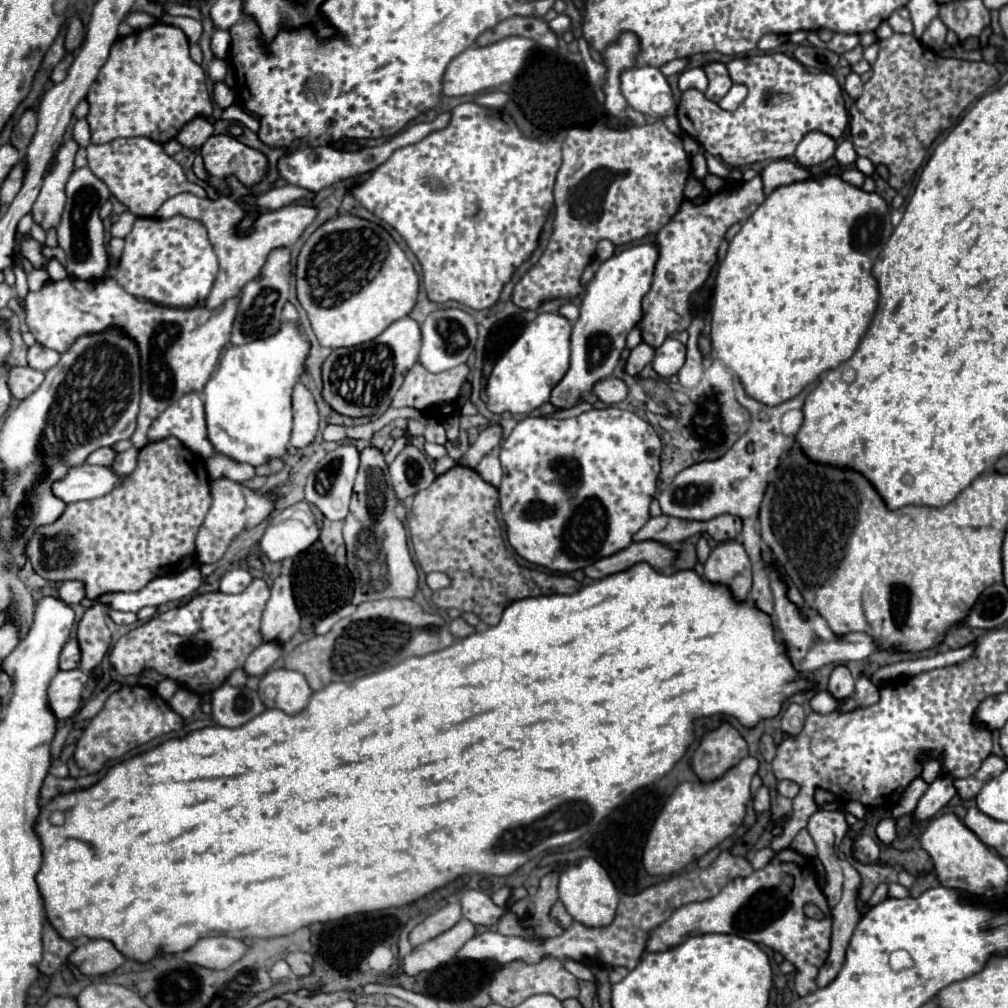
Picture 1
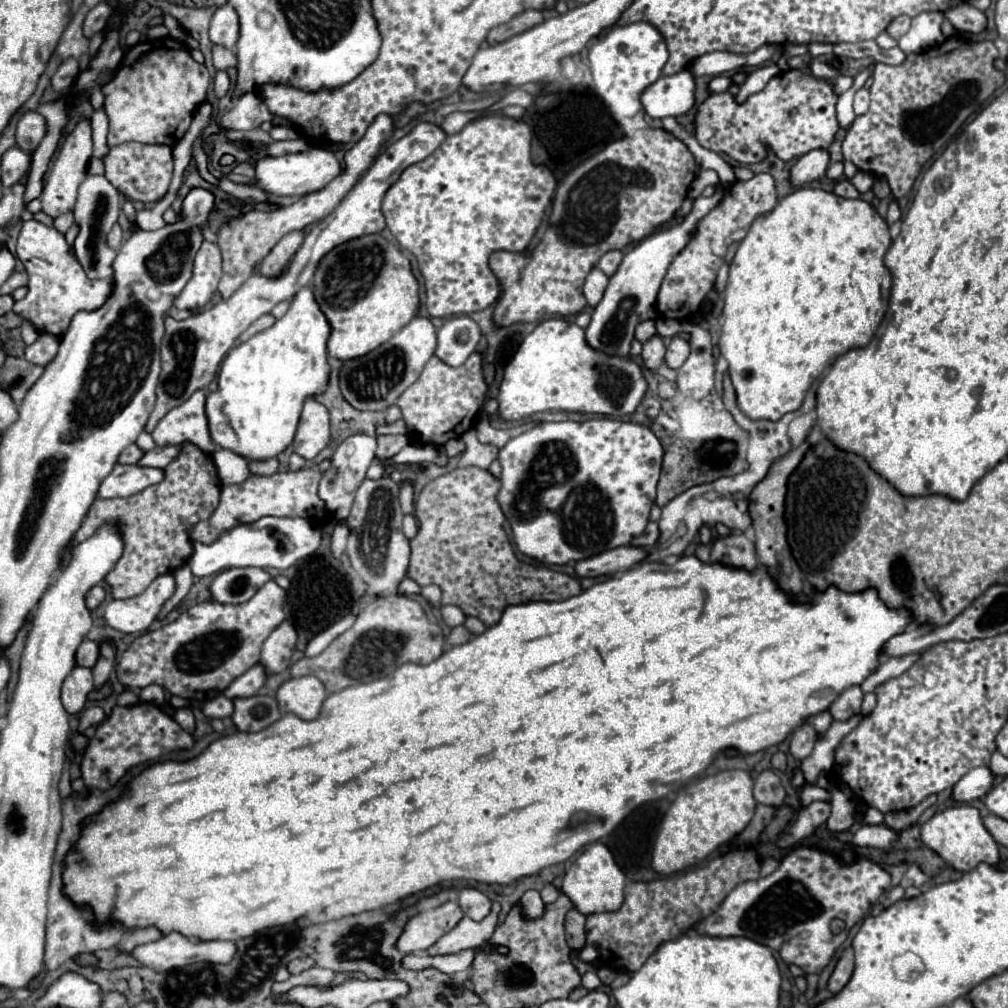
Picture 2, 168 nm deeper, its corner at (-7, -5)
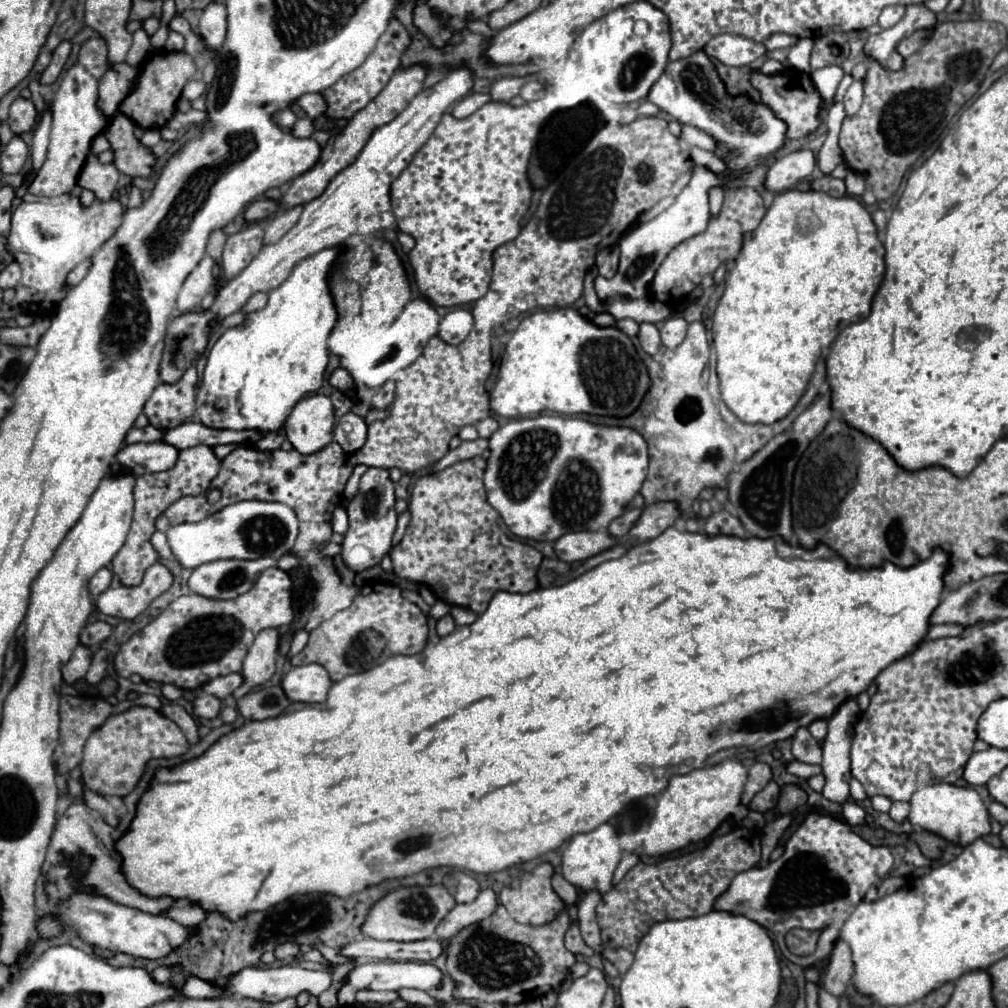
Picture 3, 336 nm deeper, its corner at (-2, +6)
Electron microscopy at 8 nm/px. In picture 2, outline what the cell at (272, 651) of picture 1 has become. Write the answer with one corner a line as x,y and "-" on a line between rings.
256,663
256,665
250,667
244,675
240,675
236,681
232,681
230,687
224,691
224,695
226,695
228,699
256,695
256,693
260,691
260,687
264,685
266,679
268,679
266,667
264,667
262,663

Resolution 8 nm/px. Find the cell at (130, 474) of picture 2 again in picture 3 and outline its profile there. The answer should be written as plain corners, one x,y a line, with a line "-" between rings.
163,440
157,442
141,442
129,444
117,454
117,462
111,466
113,472
119,468
131,468
135,476
147,472
163,472
175,466
179,458
179,450

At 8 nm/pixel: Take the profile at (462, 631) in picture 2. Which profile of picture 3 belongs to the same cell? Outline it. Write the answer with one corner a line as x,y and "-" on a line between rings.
445,614
443,618
437,620
437,634
439,636
447,636
455,630
455,622
453,622
453,616
451,614

